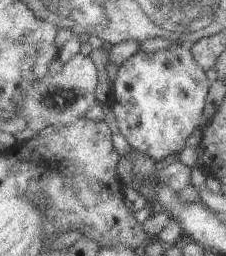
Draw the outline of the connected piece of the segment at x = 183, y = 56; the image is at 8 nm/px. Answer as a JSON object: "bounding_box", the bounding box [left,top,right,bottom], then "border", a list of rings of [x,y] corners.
{"bounding_box":[105,45,210,161],"border":[[[170,45],[167,49],[155,50],[147,47],[125,59],[117,69],[115,81],[105,103],[115,116],[119,133],[129,146],[151,159],[162,161],[167,155],[175,155],[185,148],[185,141],[200,123],[210,81],[204,70],[195,63],[187,45]]]}

